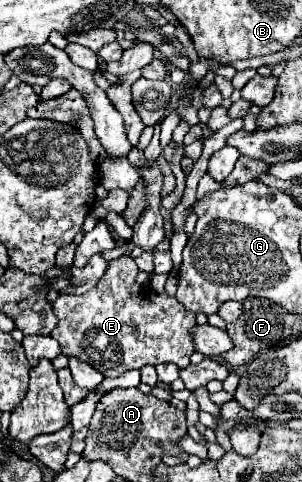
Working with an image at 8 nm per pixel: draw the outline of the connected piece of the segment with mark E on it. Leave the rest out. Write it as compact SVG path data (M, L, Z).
M123 254L109 262L107 272L95 288L81 296L59 296L53 302L53 312L59 322L51 336L59 342L65 356L77 356L111 378L141 368L143 364L173 362L179 368L189 366L189 358L195 352L191 334L195 328L195 312L189 312L177 298L137 284L137 272L135 260Z

